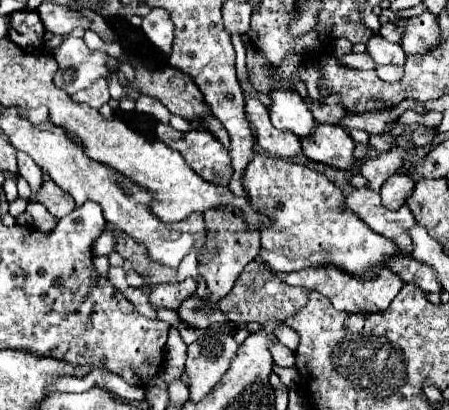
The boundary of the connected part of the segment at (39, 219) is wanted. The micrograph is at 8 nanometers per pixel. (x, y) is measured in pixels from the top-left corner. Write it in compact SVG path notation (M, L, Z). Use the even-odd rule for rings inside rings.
M39 202L28 203L25 211L31 214L34 218L35 228L41 232L48 233L52 231L58 221L58 219L52 216Z

